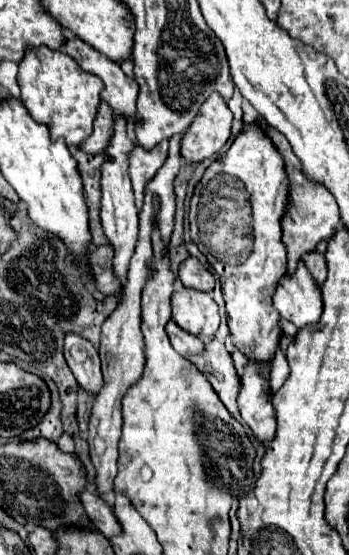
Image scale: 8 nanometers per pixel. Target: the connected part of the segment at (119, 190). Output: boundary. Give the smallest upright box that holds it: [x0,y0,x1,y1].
[101,116,139,284]

